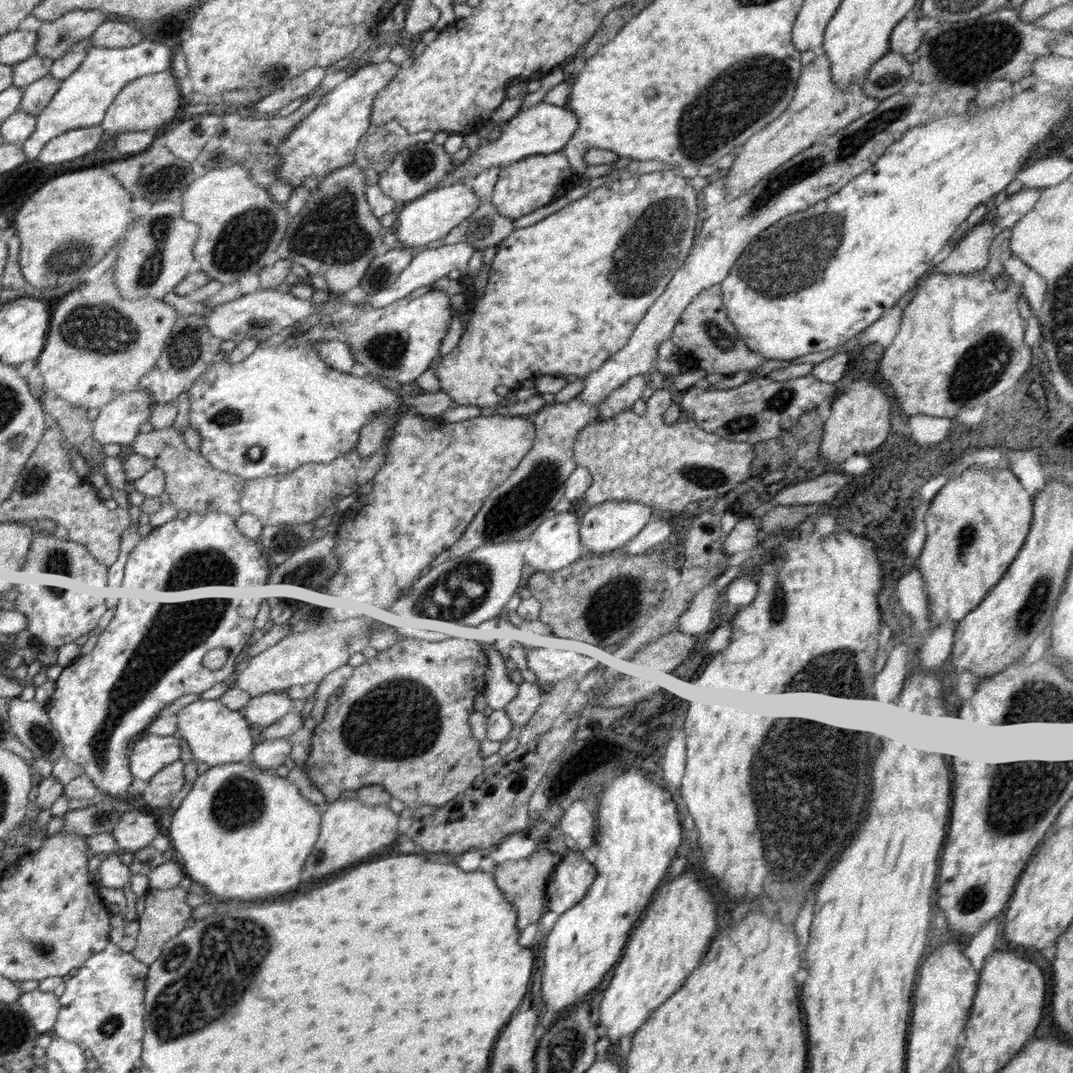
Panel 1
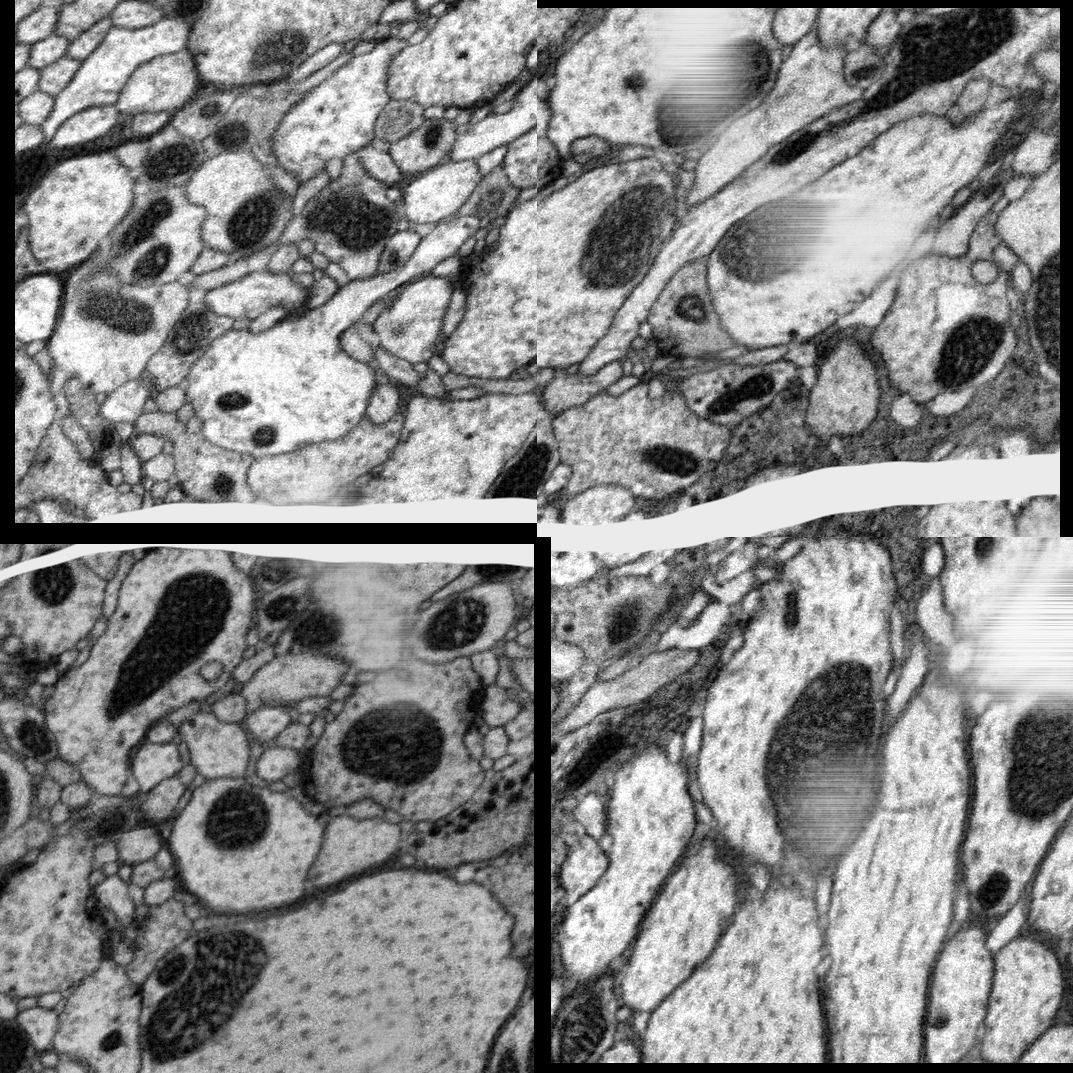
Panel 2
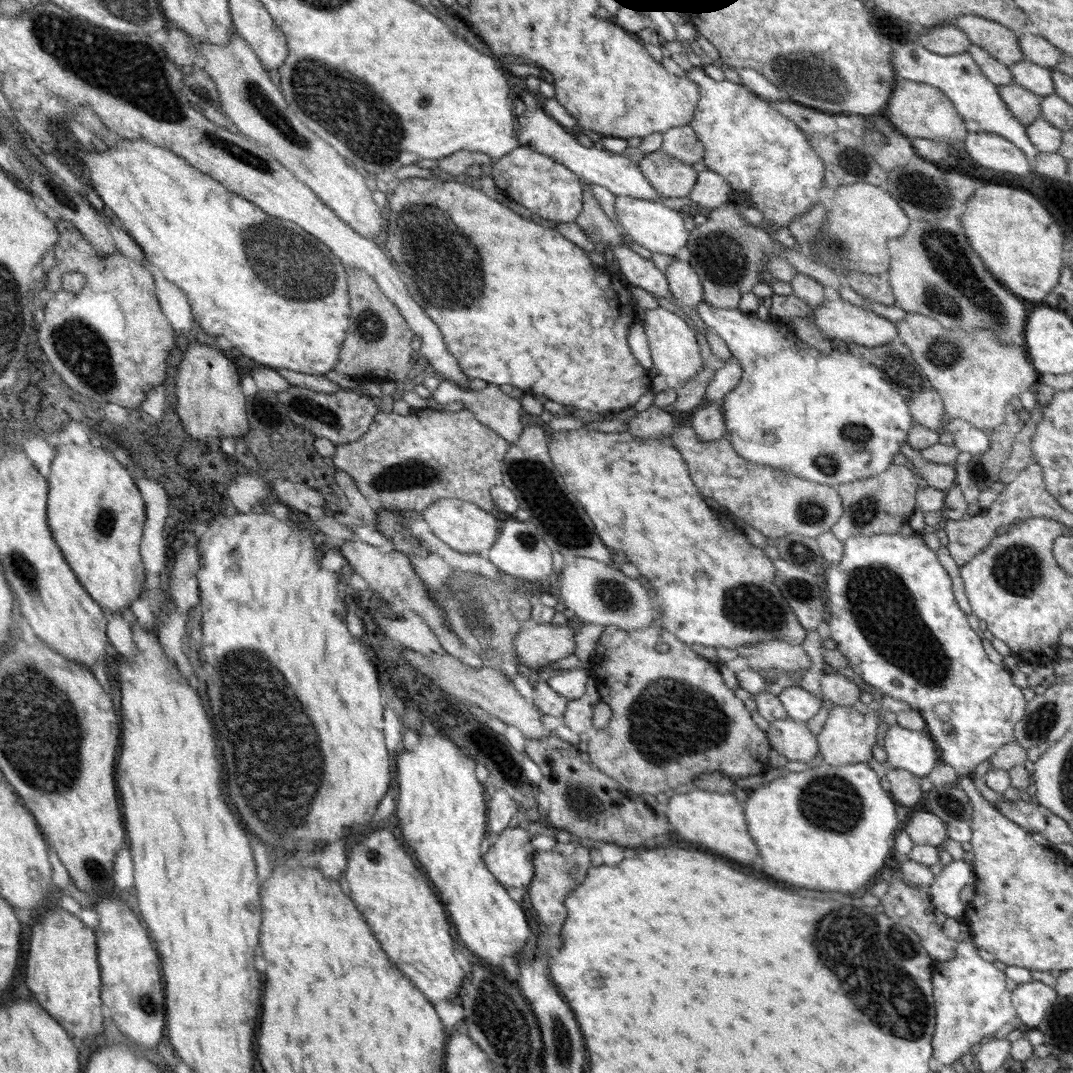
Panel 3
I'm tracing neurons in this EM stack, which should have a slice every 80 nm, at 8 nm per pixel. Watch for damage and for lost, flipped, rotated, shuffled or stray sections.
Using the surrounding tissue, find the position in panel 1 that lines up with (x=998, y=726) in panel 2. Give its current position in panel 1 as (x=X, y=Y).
(x=985, y=697)

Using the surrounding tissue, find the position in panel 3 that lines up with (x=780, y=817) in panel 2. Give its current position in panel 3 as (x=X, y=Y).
(x=307, y=814)

